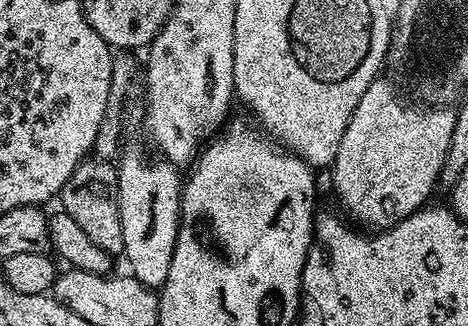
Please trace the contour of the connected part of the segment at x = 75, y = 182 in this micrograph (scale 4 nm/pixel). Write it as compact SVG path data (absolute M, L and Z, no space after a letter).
M99 158L85 159L74 170L74 174L70 174L66 186L59 194L58 204L63 212L74 218L74 222L78 222L78 226L82 226L82 230L86 230L86 235L96 246L102 246L102 250L113 254L123 253L122 218L116 197L116 170L111 163Z

